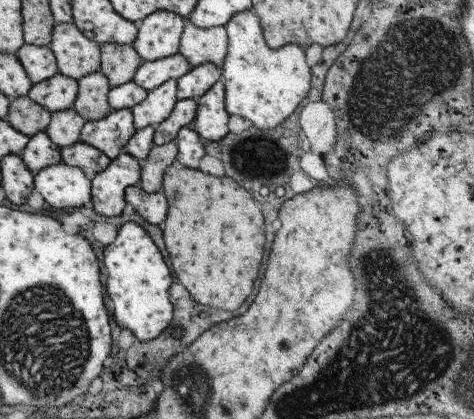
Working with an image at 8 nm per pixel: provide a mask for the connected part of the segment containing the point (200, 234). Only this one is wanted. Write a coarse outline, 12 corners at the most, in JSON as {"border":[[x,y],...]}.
{"border":[[166,169],[164,241],[198,303],[236,311],[266,241],[230,177]]}

